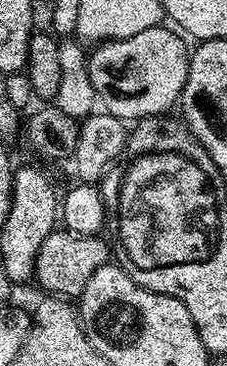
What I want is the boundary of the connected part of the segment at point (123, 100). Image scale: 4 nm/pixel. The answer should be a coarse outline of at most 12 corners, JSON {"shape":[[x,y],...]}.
{"shape":[[161,24],[87,55],[99,105],[125,120],[179,103],[190,50]]}

